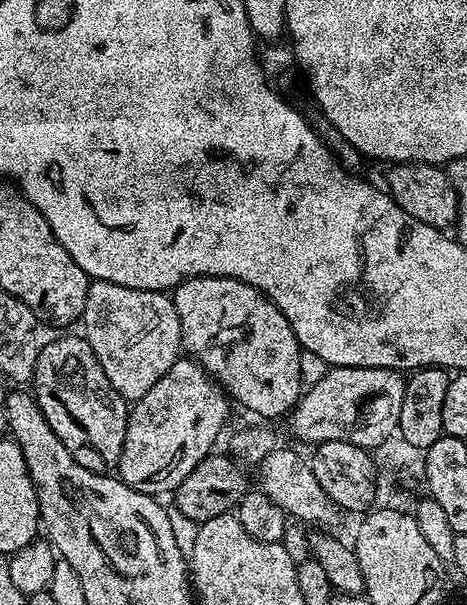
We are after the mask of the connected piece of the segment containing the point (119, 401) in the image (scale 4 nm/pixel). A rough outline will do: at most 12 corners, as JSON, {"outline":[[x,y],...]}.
{"outline":[[83,335],[38,356],[36,401],[78,466],[115,473],[129,401]]}

